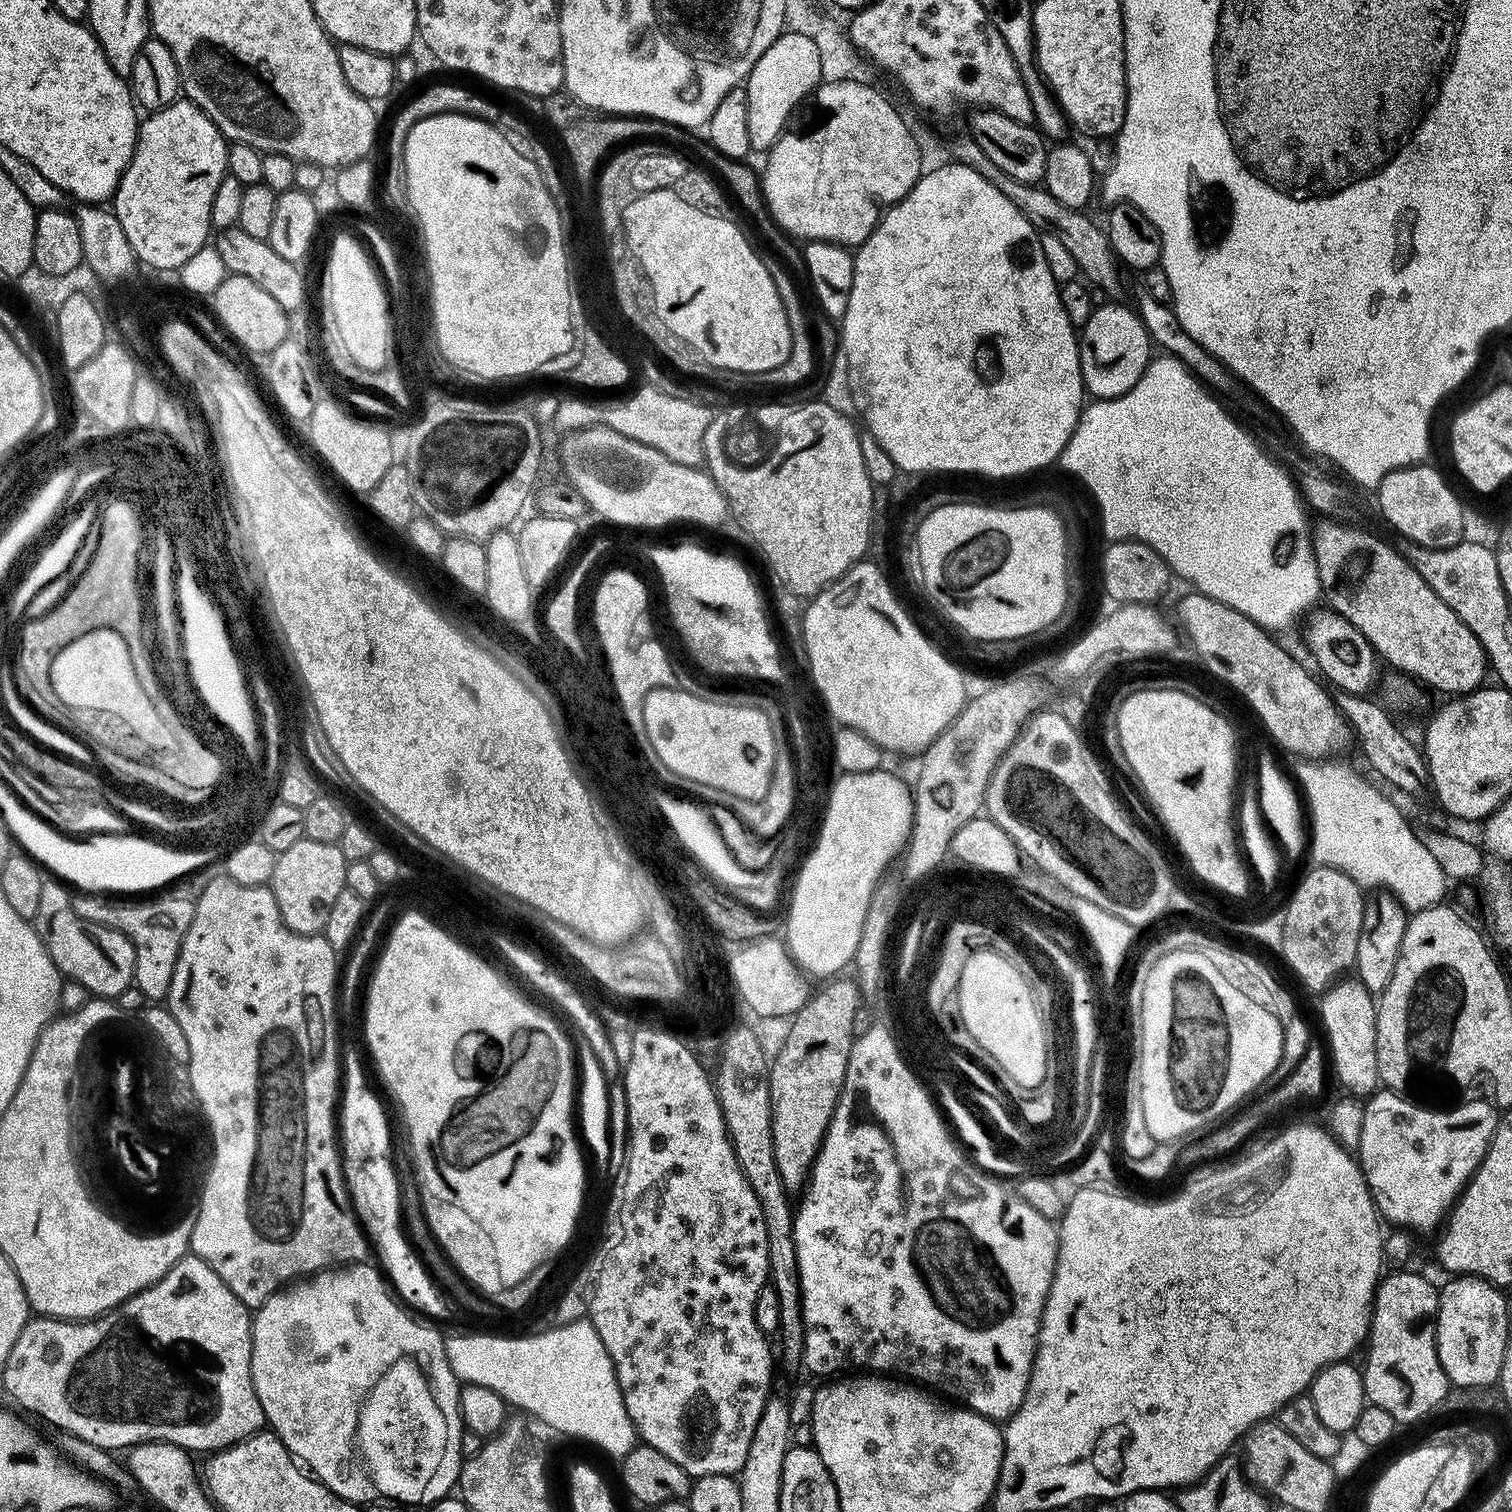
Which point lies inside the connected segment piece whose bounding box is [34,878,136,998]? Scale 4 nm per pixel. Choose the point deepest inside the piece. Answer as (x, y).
(101, 959)

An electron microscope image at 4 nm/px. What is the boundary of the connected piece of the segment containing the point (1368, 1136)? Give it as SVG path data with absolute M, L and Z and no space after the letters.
M1377 1090L1363 1101L1363 1107L1358 1163L1372 1192L1377 1213L1387 1223L1389 1220L1397 1224L1400 1230L1413 1228L1416 1232L1428 1232L1431 1228L1439 1229L1491 1146L1498 1125L1496 1105L1479 1099L1437 1110L1420 1102L1405 1100L1397 1092Z

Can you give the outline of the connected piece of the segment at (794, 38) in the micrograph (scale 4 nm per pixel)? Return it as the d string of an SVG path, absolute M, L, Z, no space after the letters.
M785 31L754 62L746 81L748 105L746 106L746 134L750 134L753 153L767 153L772 143L789 127L792 111L811 97L821 83L821 63L818 48L803 34Z

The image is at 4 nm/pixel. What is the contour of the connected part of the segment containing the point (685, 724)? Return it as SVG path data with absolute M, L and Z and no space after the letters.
M673 686L650 690L645 698L644 716L644 731L649 736L651 746L674 774L695 784L718 786L718 790L726 790L726 794L738 794L738 798L747 800L760 800L768 793L776 757L776 740L764 712L719 705L708 696L695 696L692 692L683 692L680 686Z

